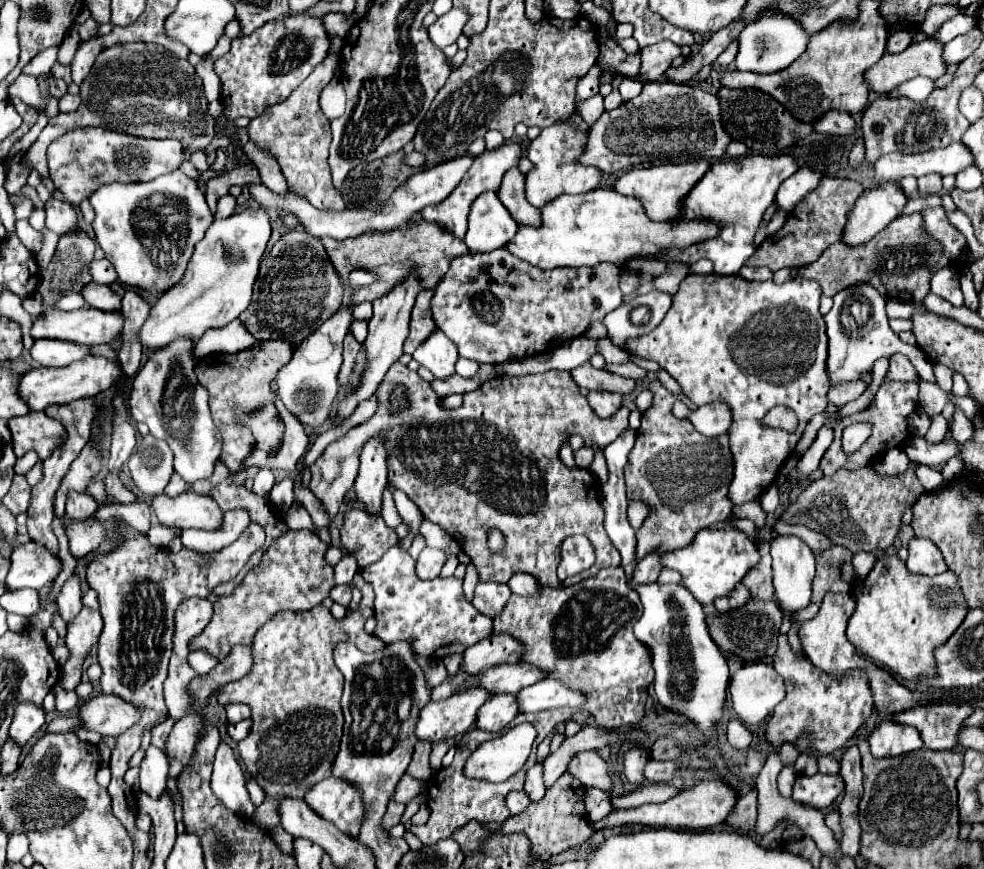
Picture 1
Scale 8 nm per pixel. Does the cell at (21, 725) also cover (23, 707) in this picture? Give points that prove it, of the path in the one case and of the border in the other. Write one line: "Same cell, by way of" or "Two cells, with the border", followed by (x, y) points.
Same cell, by way of (21, 716)

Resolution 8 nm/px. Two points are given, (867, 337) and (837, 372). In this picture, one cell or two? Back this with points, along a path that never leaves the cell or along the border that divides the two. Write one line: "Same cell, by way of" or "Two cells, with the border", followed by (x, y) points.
Same cell, by way of (841, 373)

